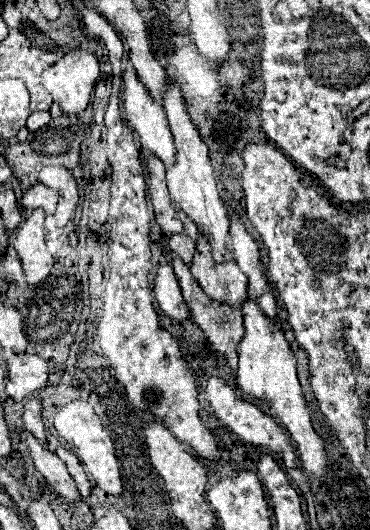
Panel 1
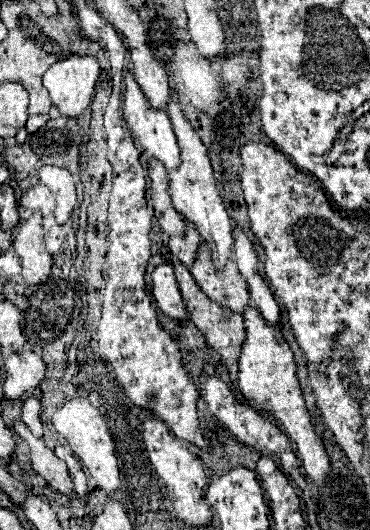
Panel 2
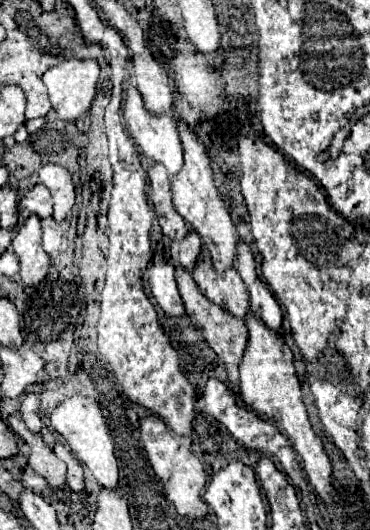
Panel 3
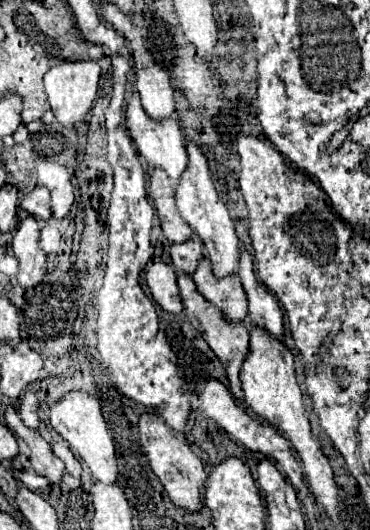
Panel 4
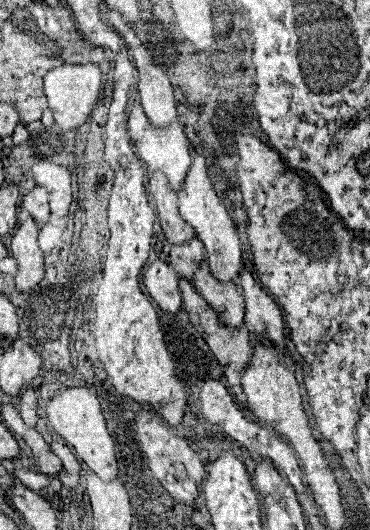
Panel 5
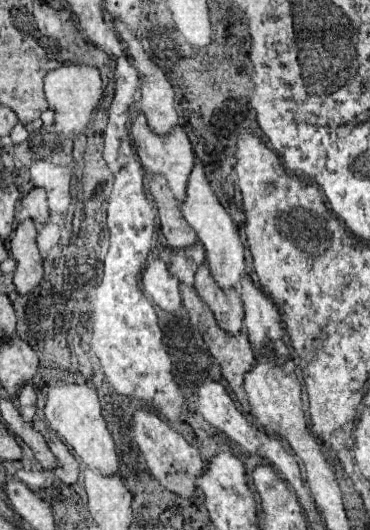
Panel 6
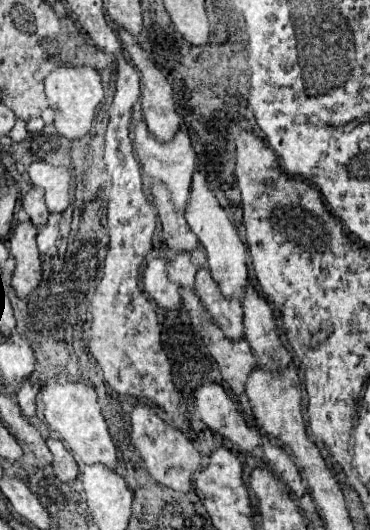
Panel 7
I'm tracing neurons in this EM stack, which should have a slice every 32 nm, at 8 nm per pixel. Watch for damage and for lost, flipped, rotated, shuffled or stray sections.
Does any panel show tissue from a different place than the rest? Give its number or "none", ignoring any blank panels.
none

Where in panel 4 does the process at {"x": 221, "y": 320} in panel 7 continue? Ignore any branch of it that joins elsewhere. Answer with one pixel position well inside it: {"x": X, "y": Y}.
{"x": 229, "y": 295}

